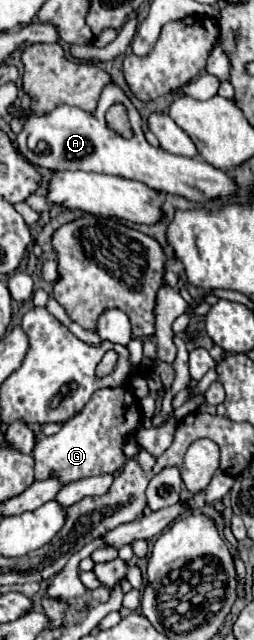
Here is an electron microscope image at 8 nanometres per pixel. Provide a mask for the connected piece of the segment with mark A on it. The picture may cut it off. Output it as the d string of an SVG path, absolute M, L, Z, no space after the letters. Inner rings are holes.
M114 83L104 87L98 109L92 113L82 111L78 107L70 107L70 105L60 105L44 117L36 117L28 111L28 121L22 133L16 137L16 145L20 153L32 165L52 169L52 171L80 171L82 169L82 171L118 175L124 179L142 181L156 191L170 193L170 195L182 195L198 203L208 203L212 199L230 199L238 195L238 183L226 171L220 171L218 167L204 163L204 159L180 157L160 147L152 147L142 133L142 119L136 107L126 97L126 93ZM116 103L122 103L128 111L130 127L134 133L132 139L124 139L120 133L110 129L106 123L106 111ZM28 139L30 141L38 139L38 143L46 145L46 151L32 151L32 147L28 145Z

